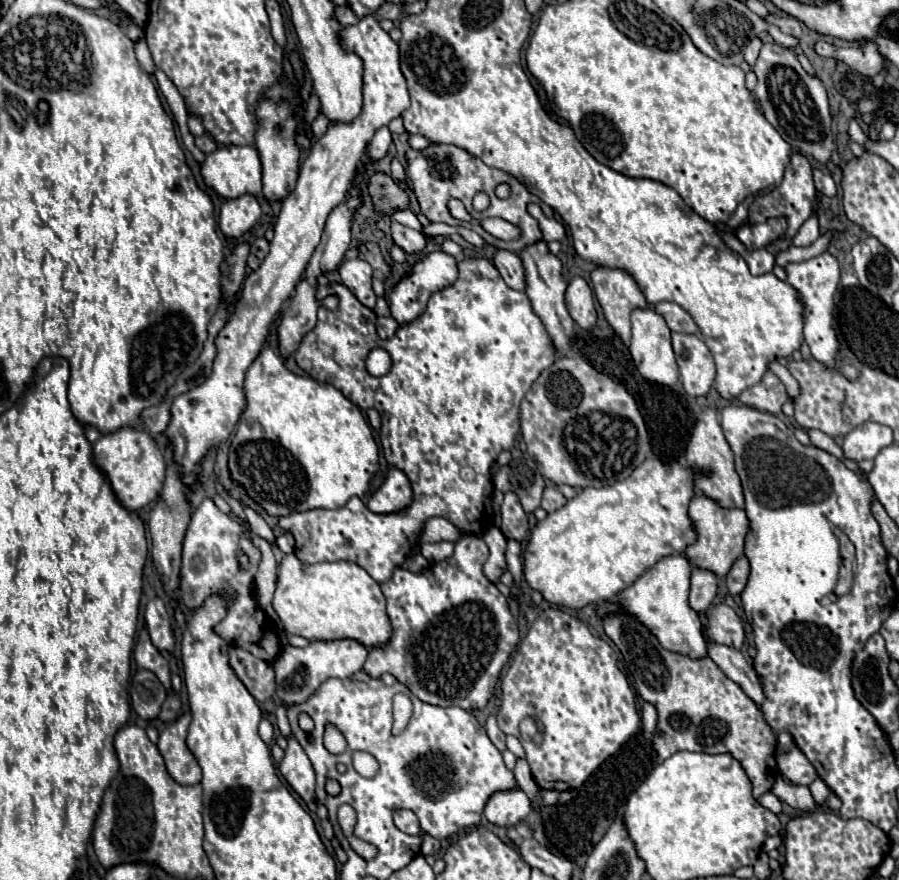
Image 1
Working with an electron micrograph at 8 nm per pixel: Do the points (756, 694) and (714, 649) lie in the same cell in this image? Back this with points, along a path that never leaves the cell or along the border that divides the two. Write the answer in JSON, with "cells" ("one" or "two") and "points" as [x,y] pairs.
{"cells":"one","points":[[737,674]]}

